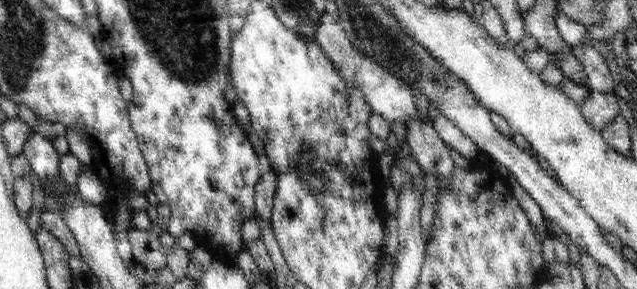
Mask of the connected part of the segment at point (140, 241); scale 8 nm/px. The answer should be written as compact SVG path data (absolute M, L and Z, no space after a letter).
M131 230L129 241L134 255L134 261L146 268L165 268L167 266L167 249L163 247L160 238L145 230Z

